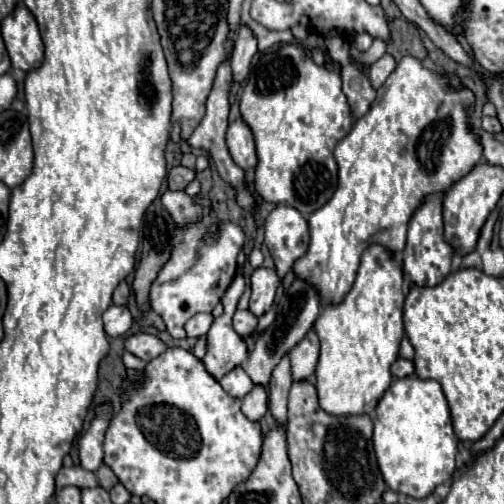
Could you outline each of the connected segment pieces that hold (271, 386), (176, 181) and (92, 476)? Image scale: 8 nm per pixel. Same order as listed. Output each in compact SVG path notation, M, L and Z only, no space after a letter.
M288 355L282 357L282 361L272 371L272 379L268 383L268 405L274 415L274 419L282 425L286 425L286 403L288 403L288 391L292 387L292 371Z
M178 165L178 167L170 169L170 173L168 173L168 187L170 187L172 191L184 189L194 177L196 177L196 173L194 173L192 169L186 169L186 167Z
M62 467L56 475L56 489L68 487L68 485L76 485L80 489L96 487L98 479L96 479L96 473L86 471L82 467Z

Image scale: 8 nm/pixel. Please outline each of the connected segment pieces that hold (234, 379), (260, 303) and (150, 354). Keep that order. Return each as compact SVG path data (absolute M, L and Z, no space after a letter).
M236 367L236 369L232 369L230 373L226 373L220 379L220 385L222 385L222 389L228 395L242 399L246 393L250 393L250 389L252 389L254 383L252 383L252 379L246 375L246 371L242 367Z
M258 267L252 273L250 287L252 287L252 297L250 297L250 307L248 309L256 317L262 317L272 307L272 301L274 301L274 295L276 295L276 287L278 287L276 269Z
M134 333L134 335L126 341L126 349L148 363L148 361L156 359L158 355L162 355L168 347L166 347L166 343L160 341L156 335L150 335L150 333Z

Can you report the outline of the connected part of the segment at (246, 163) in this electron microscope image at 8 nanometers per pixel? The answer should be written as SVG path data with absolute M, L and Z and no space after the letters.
M242 119L234 121L228 127L226 145L228 145L228 151L238 167L242 167L244 171L256 169L258 157L256 157L256 149L254 149L254 137Z

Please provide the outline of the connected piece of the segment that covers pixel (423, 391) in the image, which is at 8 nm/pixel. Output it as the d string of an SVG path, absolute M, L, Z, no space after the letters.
M416 375L396 379L376 407L372 441L374 451L376 451L376 461L378 461L384 483L388 485L388 489L392 489L400 495L414 497L414 499L424 499L438 485L446 483L452 477L452 473L456 471L458 439L454 435L454 429L452 429L448 401L442 393L442 387L436 381L430 381L430 379L424 381L424 379L418 379Z

